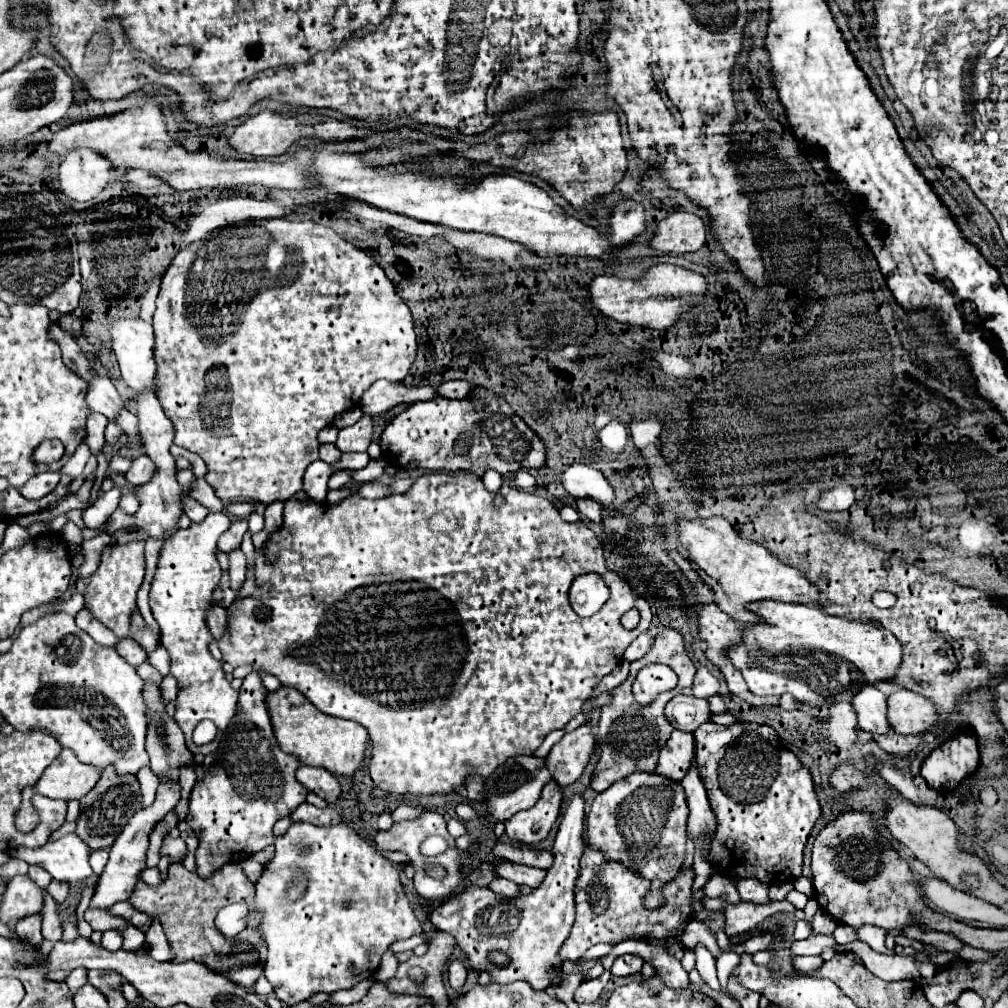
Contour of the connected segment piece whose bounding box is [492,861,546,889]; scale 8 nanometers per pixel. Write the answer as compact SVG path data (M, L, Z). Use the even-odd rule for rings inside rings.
M498 861L492 869L498 877L510 879L518 885L530 885L532 889L536 889L540 885L540 881L544 879L544 875L546 875L546 871L542 871L542 869L516 865L516 863L510 863L510 861Z

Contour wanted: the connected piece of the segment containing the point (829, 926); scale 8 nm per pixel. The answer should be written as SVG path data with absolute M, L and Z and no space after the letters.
M819 909L814 915L814 922L812 924L812 931L815 934L832 934L837 927L836 920L832 916L827 916L825 911Z

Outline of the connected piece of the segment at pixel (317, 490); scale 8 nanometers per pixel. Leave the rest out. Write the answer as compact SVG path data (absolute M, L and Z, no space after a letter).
M314 461L312 465L308 465L304 473L304 493L314 501L324 503L330 475L332 475L332 467L324 461Z

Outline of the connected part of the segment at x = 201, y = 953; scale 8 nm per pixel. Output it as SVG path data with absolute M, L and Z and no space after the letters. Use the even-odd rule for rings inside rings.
M172 863L168 869L168 879L158 887L144 885L138 881L130 903L150 917L158 917L162 927L166 929L166 937L170 941L176 959L182 961L198 961L210 967L216 973L226 975L232 983L238 983L250 989L258 977L262 975L266 961L266 943L262 935L254 929L244 929L234 939L220 937L220 931L214 927L214 917L224 905L230 903L252 903L254 901L254 883L246 877L240 863L224 865L210 879L202 879L196 873L184 869L182 863Z

